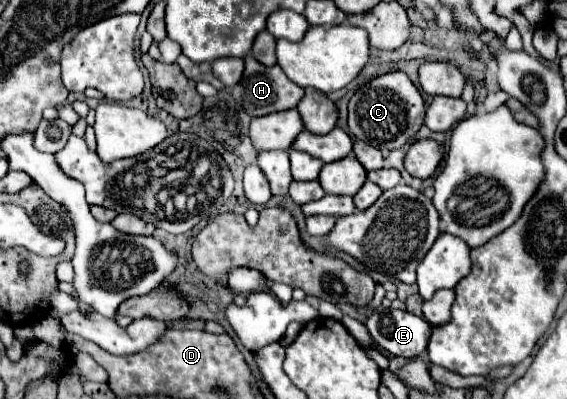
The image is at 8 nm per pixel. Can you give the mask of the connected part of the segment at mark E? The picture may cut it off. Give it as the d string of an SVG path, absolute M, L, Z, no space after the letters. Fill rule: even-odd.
M374 310L366 318L366 328L372 338L392 356L416 358L420 356L430 340L432 326L404 310Z

